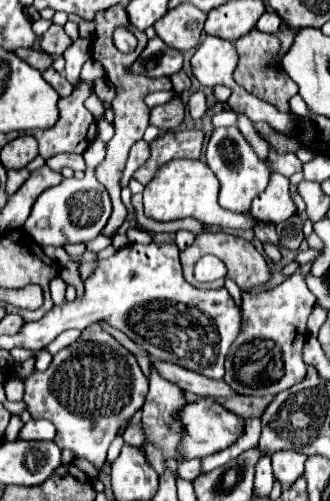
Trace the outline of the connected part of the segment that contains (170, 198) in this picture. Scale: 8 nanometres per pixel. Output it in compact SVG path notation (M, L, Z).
M177 158L161 166L159 172L153 176L153 180L145 186L145 192L143 192L145 216L159 220L159 222L193 216L207 226L235 228L235 230L249 230L255 226L257 220L251 214L235 214L235 212L227 212L225 208L221 208L217 202L217 194L219 194L219 182L205 162Z

